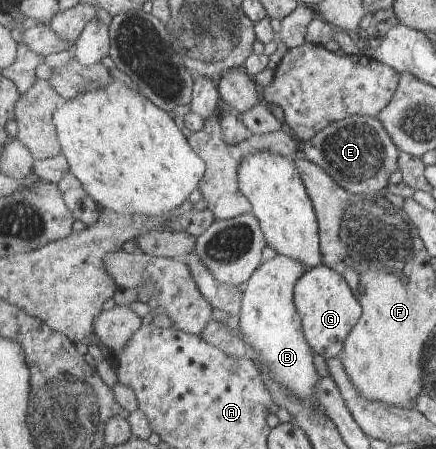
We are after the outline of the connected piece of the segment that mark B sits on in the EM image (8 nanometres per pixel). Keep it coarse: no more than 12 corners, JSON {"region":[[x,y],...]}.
{"region":[[276,254],[238,315],[247,348],[291,395],[330,418],[295,302],[307,263]]}

